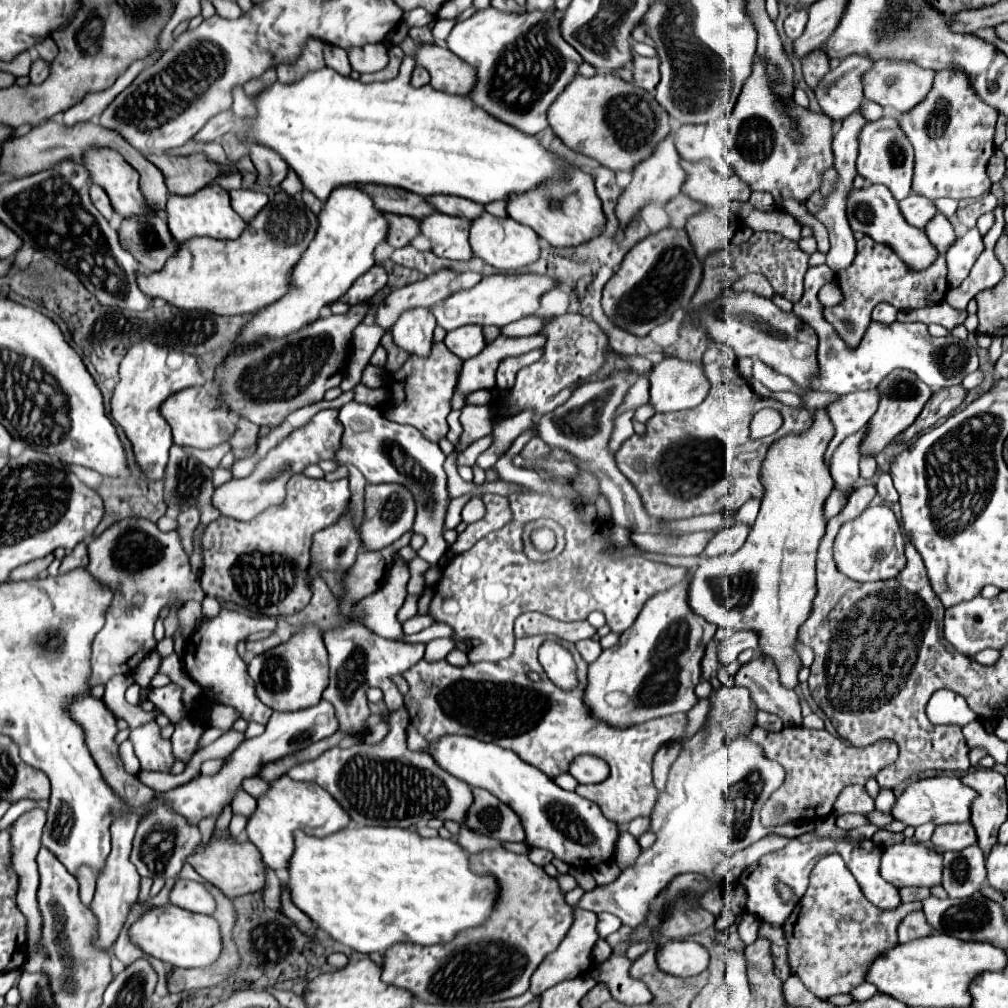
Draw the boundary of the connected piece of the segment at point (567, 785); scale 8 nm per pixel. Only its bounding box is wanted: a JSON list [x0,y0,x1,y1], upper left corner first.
[553,772,579,791]

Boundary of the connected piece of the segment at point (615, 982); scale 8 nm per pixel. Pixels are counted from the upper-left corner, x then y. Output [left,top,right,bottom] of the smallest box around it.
[591,953,651,1005]

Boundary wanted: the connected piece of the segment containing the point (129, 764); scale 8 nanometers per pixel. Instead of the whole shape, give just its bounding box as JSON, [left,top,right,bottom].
[119,741,141,775]

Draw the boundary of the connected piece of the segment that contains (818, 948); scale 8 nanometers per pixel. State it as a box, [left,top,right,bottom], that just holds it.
[783,855,921,999]

